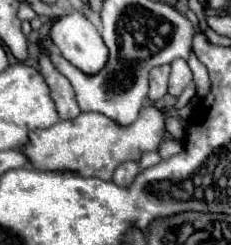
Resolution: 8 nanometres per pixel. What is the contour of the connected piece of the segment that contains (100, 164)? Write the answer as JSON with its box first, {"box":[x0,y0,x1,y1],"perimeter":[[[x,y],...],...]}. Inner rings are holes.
{"box":[19,105,165,181],"perimeter":[[[145,105],[133,125],[119,127],[101,113],[81,113],[71,121],[59,121],[49,129],[29,133],[27,145],[19,151],[29,159],[33,169],[39,171],[73,171],[83,177],[99,177],[111,181],[113,171],[125,161],[139,161],[145,151],[155,151],[163,139],[165,115],[155,105]]]}

